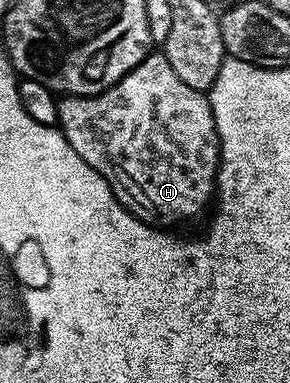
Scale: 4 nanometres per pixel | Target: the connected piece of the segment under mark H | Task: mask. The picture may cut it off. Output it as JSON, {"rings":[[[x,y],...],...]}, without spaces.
{"rings":[[[152,51],[133,71],[92,97],[58,98],[58,128],[65,139],[111,184],[113,195],[137,219],[156,227],[183,225],[203,213],[217,189],[219,175],[219,132],[210,100],[200,90],[181,83],[162,51]]]}

